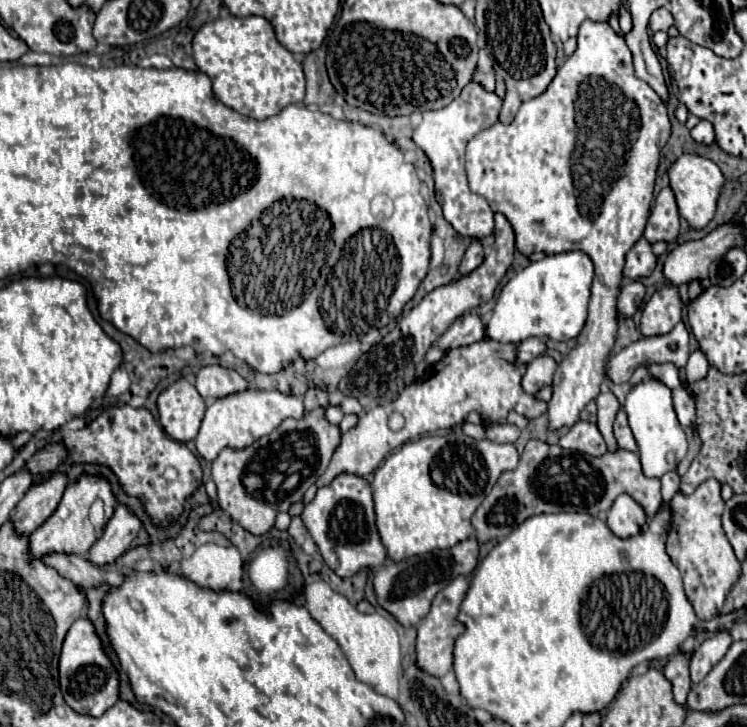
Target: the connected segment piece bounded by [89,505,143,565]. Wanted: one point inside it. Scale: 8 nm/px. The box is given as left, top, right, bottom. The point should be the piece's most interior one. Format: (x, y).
(123, 527)

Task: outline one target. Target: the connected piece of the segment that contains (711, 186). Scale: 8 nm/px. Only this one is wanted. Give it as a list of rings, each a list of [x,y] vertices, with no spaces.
[[[681,155],[669,171],[669,183],[675,193],[681,217],[687,219],[687,223],[693,229],[703,229],[715,215],[717,201],[719,201],[721,189],[725,185],[723,171],[711,159],[705,159],[699,155]]]

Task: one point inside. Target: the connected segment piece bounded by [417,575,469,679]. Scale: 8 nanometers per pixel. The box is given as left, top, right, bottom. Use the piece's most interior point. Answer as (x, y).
(436, 634)

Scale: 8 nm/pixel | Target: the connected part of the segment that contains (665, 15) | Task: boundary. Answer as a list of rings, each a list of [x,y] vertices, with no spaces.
[[[659,7],[653,11],[649,19],[649,29],[651,31],[667,31],[673,25],[673,15],[669,13],[667,7]]]

